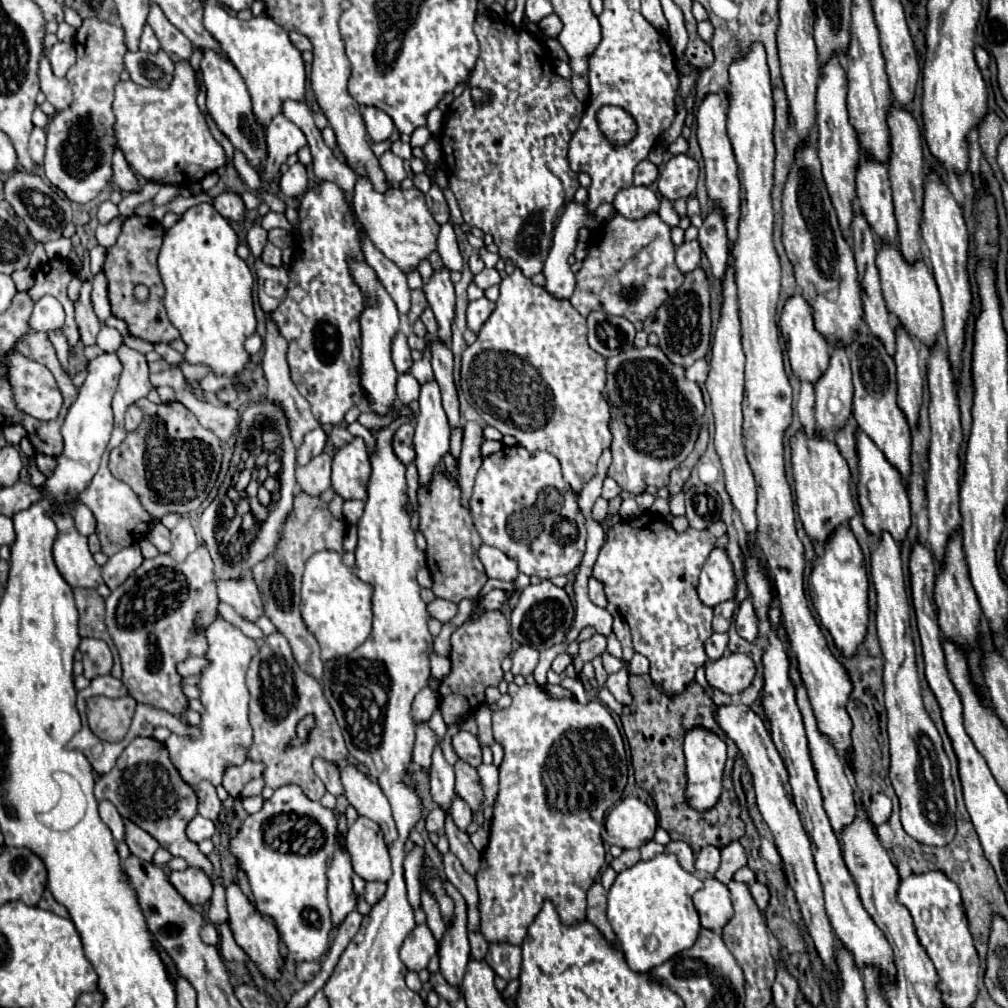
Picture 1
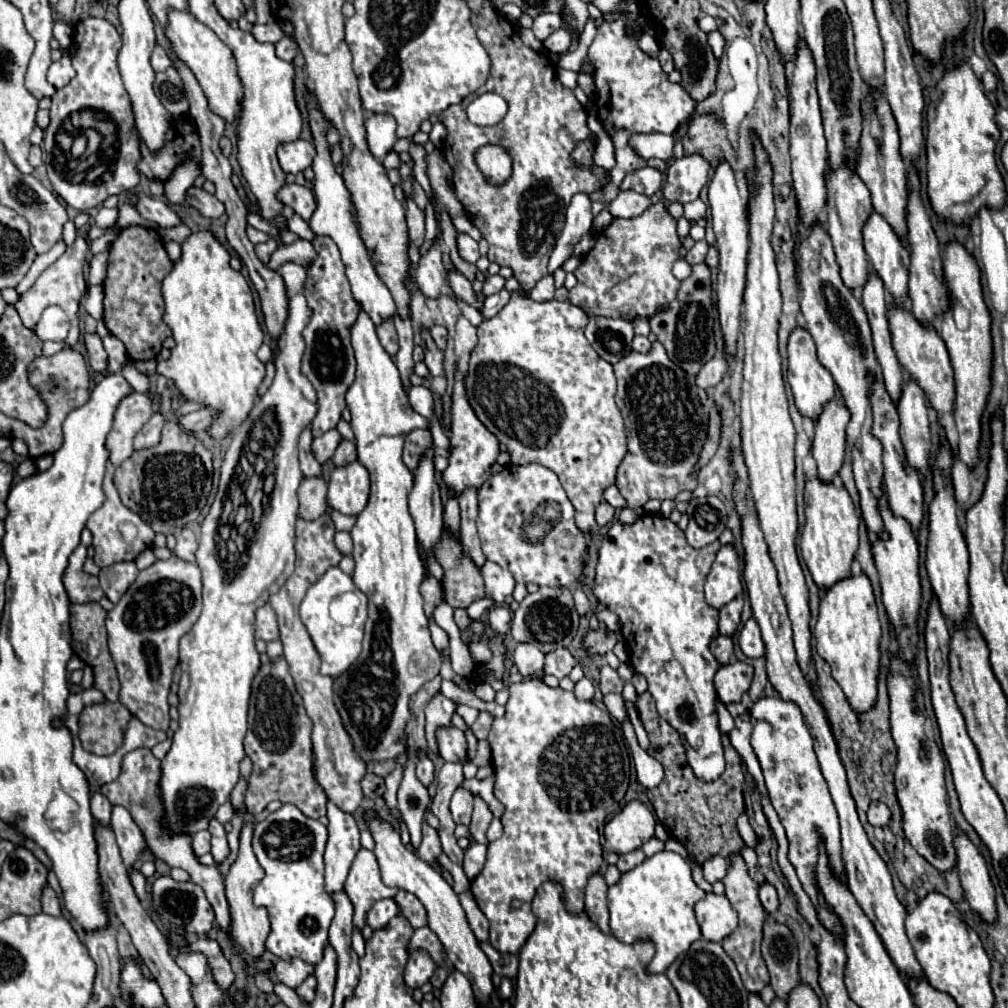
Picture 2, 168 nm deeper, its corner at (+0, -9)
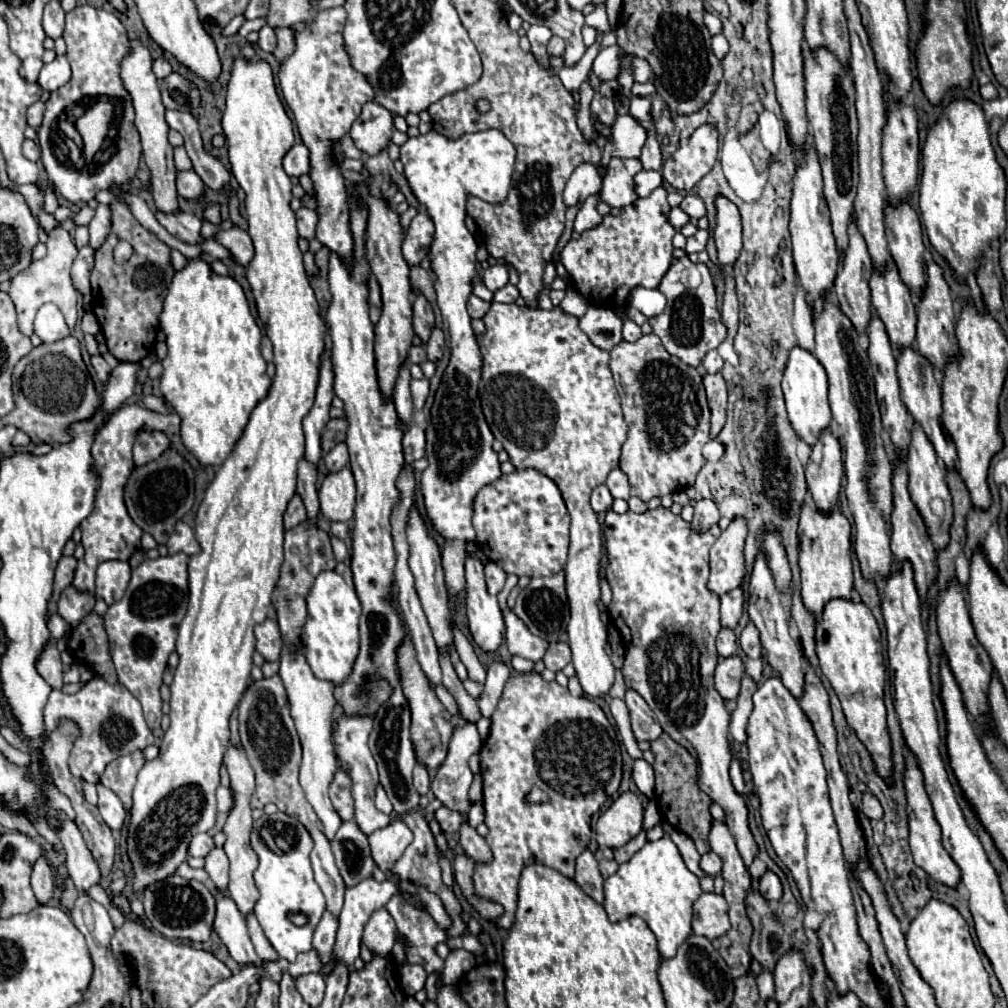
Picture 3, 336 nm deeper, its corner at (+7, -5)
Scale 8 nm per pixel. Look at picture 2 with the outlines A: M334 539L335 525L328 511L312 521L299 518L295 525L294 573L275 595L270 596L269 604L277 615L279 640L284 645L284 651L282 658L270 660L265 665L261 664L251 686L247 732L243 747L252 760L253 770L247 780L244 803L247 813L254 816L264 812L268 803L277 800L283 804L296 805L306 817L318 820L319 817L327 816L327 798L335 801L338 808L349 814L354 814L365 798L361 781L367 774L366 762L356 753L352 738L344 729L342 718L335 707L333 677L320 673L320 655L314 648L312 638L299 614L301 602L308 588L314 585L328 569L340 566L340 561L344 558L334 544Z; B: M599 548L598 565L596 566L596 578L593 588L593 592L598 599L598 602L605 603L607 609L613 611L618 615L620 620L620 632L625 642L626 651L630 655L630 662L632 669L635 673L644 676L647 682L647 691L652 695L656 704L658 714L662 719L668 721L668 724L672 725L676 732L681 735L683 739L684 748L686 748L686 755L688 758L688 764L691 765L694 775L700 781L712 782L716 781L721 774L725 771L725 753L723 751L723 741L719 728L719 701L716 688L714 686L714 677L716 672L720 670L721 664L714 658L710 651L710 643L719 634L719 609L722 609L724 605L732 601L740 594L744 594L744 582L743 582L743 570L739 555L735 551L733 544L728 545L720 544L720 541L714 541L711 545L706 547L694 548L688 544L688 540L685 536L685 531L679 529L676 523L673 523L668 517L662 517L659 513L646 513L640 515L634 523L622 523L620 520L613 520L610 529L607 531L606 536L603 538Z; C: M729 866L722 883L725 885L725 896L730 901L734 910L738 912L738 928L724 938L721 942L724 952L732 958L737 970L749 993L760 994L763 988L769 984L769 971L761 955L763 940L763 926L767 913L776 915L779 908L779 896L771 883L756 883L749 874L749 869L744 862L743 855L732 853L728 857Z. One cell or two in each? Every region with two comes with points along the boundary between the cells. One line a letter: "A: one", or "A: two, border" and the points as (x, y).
A: two, border (282, 658), (288, 665), (289, 674), (311, 721), (314, 778), (327, 797)
B: two, border (720, 545), (715, 552), (703, 586), (705, 600), (718, 610)
C: two, border (760, 885), (758, 897), (767, 912)

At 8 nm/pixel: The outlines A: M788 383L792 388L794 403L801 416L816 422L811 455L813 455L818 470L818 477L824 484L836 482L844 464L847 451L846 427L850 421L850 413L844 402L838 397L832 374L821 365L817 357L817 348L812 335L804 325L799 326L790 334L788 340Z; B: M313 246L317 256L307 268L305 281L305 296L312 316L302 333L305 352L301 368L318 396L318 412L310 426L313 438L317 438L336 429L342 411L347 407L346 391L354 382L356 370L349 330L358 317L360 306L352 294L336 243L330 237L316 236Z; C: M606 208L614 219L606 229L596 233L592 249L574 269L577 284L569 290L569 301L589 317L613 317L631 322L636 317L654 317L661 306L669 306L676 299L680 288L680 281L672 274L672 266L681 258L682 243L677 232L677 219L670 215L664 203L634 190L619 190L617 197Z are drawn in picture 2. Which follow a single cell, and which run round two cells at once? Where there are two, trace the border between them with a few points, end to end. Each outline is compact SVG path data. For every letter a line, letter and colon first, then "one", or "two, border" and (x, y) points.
A: two, border (837, 397), (833, 398), (823, 408), (816, 422)
B: one
C: two, border (654, 200), (649, 207), (636, 216), (614, 218)

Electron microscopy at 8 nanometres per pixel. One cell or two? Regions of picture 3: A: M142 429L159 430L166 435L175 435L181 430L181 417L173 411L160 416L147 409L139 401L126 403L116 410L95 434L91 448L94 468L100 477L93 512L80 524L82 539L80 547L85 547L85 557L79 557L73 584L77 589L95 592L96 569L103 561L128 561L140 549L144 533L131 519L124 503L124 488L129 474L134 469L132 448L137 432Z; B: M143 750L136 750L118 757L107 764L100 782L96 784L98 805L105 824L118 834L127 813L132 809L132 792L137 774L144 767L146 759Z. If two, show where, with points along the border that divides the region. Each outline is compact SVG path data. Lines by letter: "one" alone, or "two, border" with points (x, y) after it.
A: one
B: two, border (100, 781), (118, 798), (128, 812)

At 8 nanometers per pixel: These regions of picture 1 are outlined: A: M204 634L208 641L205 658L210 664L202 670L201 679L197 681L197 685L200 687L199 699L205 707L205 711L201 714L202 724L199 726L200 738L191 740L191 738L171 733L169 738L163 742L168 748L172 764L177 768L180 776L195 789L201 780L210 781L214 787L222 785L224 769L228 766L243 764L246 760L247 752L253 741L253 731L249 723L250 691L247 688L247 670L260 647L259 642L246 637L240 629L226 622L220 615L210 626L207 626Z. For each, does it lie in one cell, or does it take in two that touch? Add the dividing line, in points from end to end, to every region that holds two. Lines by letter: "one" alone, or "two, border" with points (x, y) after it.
A: one

